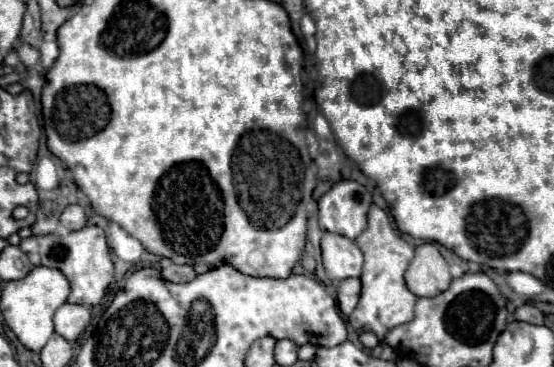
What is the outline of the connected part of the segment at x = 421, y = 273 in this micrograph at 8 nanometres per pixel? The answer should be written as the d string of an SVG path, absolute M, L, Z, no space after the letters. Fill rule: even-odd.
M423 243L415 249L415 257L405 271L405 283L417 297L435 297L449 287L449 265L433 243Z

